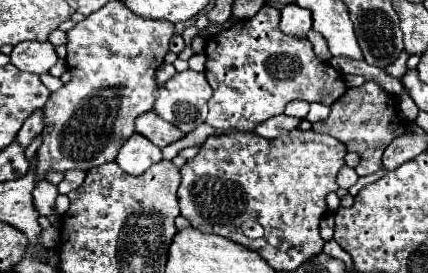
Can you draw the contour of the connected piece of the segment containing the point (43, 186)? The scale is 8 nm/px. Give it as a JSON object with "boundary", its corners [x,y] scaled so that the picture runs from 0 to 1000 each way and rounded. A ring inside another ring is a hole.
{"boundary":[[[96,659],[84,674],[75,718],[79,758],[93,791],[107,791],[121,821],[136,821],[140,784],[126,769],[126,733],[136,718],[136,689],[107,659]]]}

